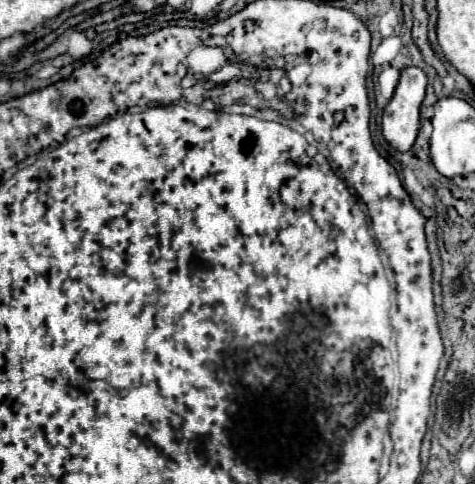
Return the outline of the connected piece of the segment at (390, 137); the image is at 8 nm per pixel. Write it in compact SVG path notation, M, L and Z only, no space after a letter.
M407 66L401 70L393 98L383 112L383 138L399 152L409 152L419 130L419 106L427 88L427 76L421 68Z

